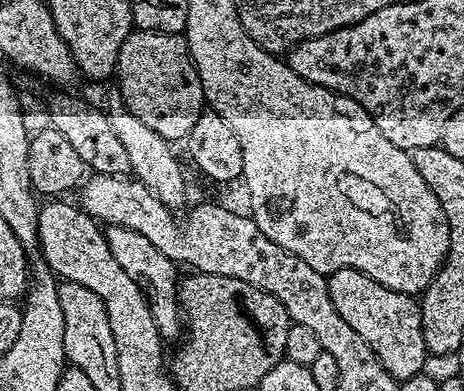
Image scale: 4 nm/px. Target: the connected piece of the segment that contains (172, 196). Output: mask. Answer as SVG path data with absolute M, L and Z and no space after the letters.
M121 105L109 108L108 114L116 137L120 137L124 149L128 149L133 178L158 195L166 207L179 209L178 207L183 206L182 208L185 208L187 206L186 175L182 172L182 163L178 160L177 153L170 148L173 147L171 140L160 137L160 133L156 133L156 129L144 125L144 121L140 121L140 117L136 117Z

